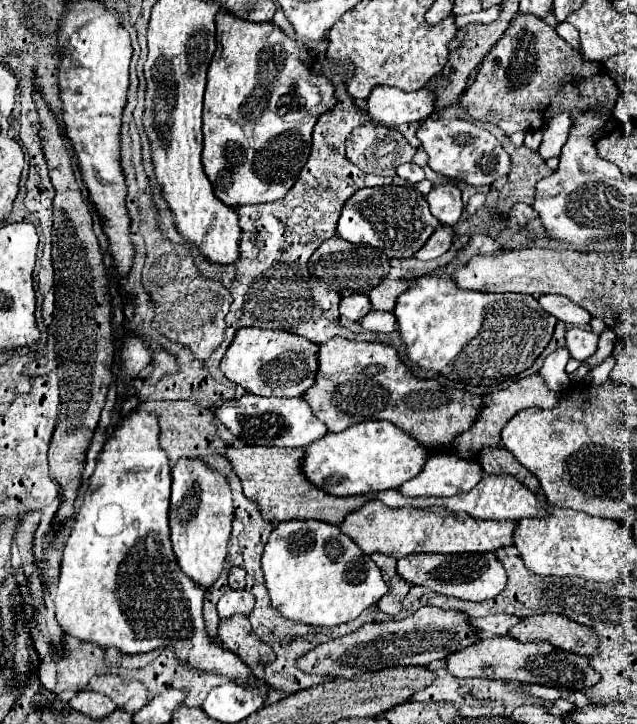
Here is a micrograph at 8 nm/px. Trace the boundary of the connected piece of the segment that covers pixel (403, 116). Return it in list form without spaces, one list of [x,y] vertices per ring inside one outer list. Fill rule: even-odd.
[[[377,87],[373,89],[371,97],[367,99],[367,115],[383,125],[403,125],[403,123],[413,123],[413,121],[425,121],[433,111],[435,111],[435,93],[431,89],[419,89],[419,91],[401,91],[395,87]]]

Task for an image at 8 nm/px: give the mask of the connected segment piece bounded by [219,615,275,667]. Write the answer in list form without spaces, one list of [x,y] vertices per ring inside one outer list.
[[[233,615],[223,619],[219,625],[219,641],[249,667],[255,663],[267,665],[275,661],[273,649],[253,633],[247,615]]]

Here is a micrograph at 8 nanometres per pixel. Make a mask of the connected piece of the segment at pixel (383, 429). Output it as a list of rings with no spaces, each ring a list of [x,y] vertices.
[[[365,421],[347,427],[341,433],[329,433],[323,441],[307,447],[303,461],[305,477],[331,495],[367,495],[375,497],[379,491],[397,489],[405,481],[421,473],[431,451],[421,445],[407,431],[389,421]]]

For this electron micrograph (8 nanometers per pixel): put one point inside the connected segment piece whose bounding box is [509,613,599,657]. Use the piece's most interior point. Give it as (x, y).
(558, 630)

